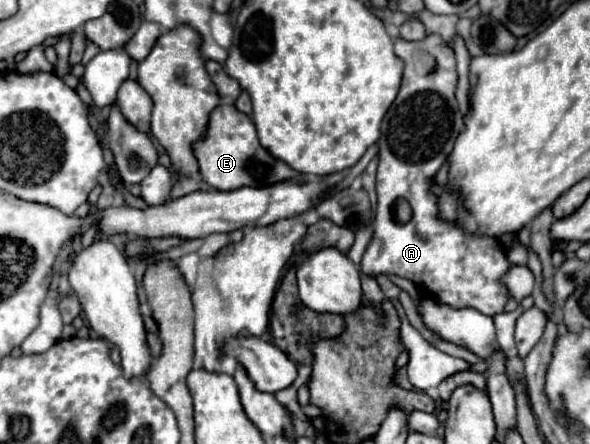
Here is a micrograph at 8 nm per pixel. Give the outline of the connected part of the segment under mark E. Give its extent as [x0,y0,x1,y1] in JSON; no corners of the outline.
[193,105,303,191]

